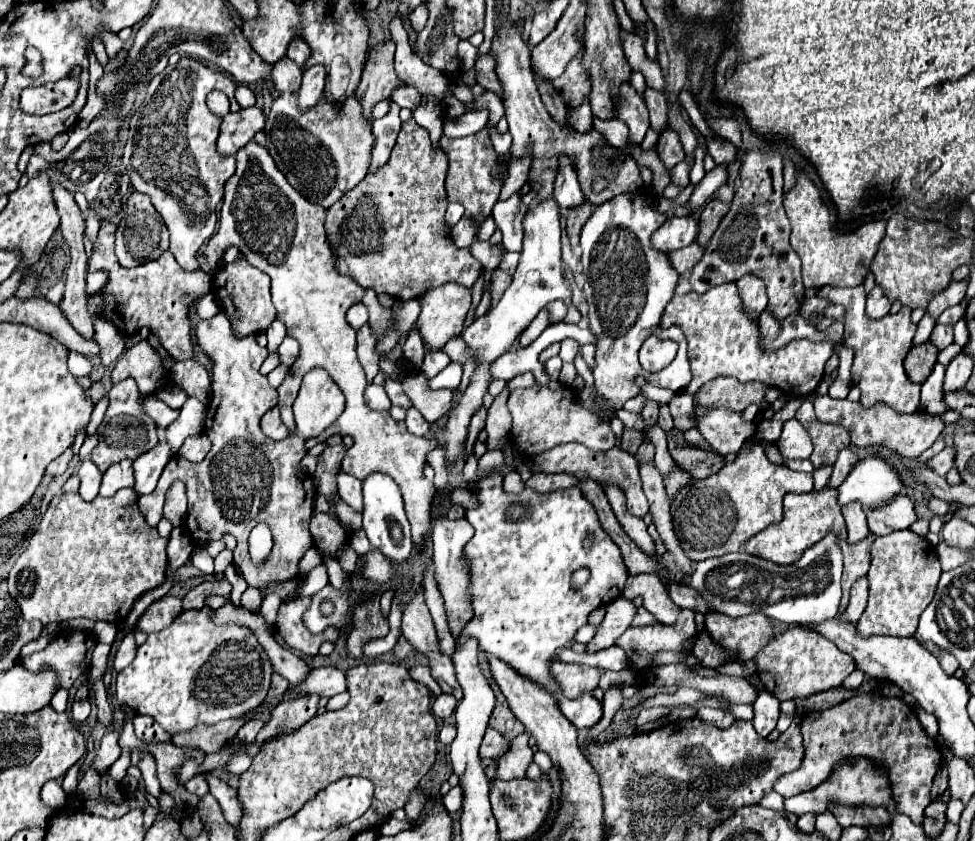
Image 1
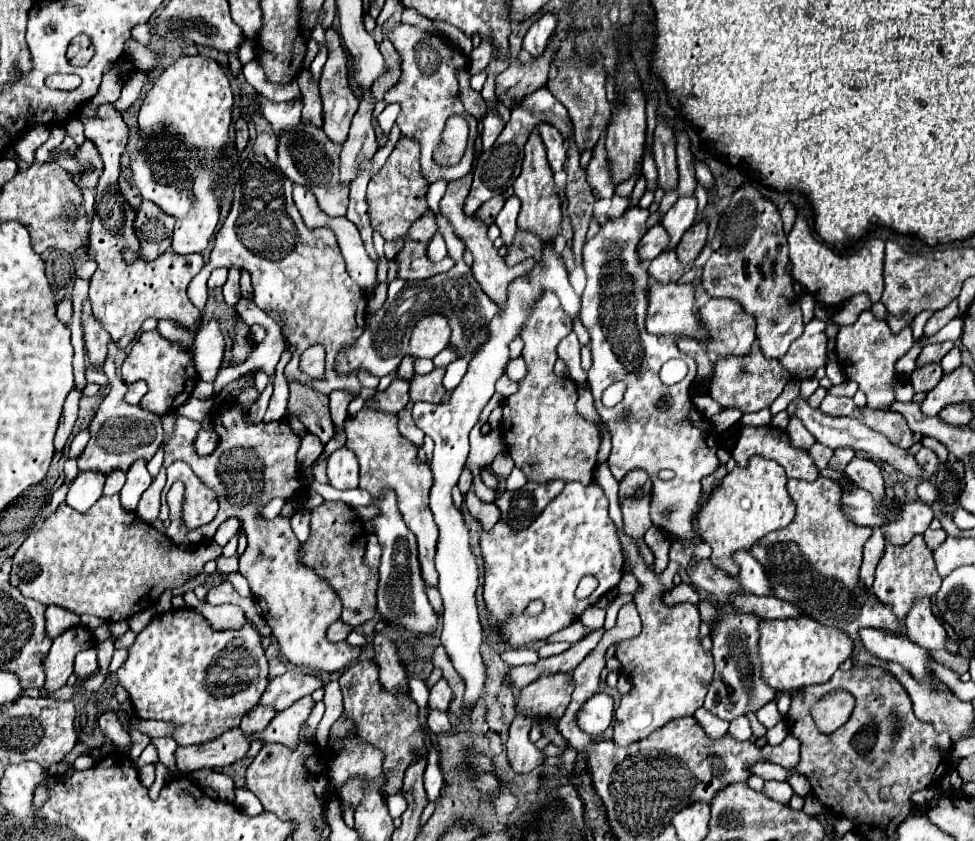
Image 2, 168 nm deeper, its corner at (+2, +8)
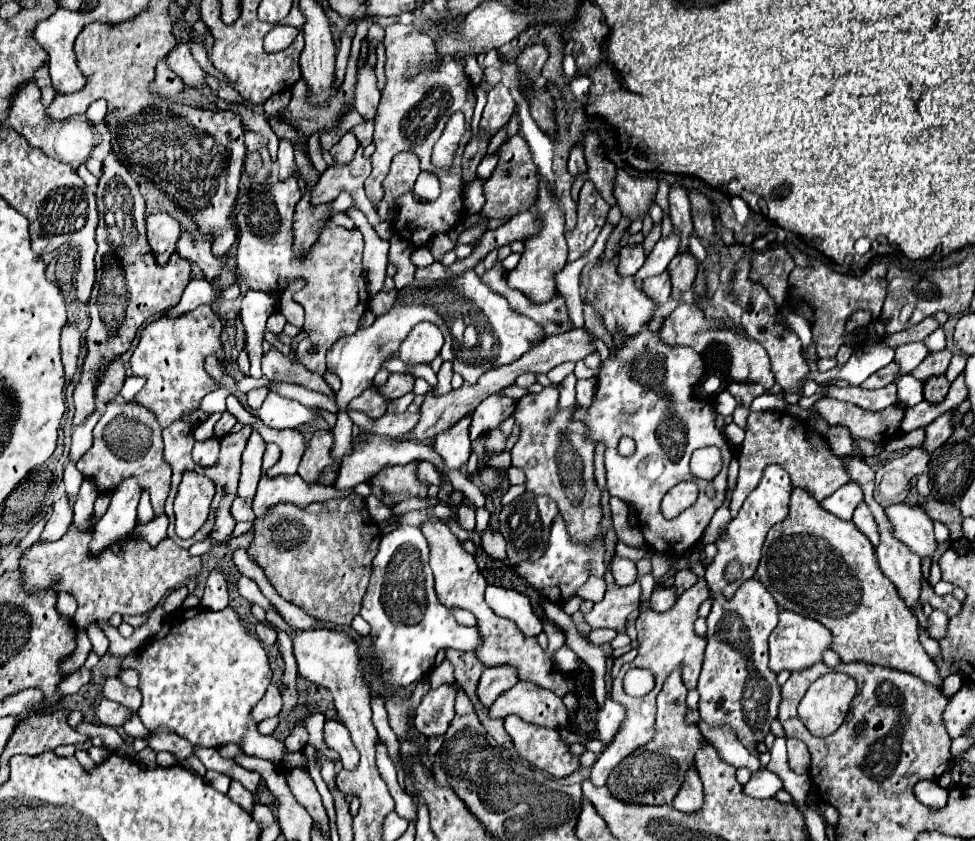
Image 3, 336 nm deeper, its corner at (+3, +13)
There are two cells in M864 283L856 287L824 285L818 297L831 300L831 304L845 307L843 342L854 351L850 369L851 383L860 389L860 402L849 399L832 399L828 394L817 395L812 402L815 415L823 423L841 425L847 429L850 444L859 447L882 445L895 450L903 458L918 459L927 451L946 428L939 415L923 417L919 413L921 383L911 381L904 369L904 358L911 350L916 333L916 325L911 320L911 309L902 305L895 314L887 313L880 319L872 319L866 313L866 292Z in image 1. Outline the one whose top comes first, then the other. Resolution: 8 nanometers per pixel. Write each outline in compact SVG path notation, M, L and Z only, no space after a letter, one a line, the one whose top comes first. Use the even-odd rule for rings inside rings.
M864 283L856 287L824 285L818 297L831 300L831 304L845 307L843 342L854 351L850 369L851 383L860 389L860 403L871 406L882 402L889 404L899 413L915 413L922 408L920 401L921 383L911 381L904 369L904 358L911 350L916 333L916 325L911 320L911 309L902 305L895 314L887 313L880 319L872 319L866 313L866 292Z
M828 394L817 395L812 402L815 415L823 423L841 425L847 429L850 436L850 444L859 447L869 445L882 445L890 450L895 450L903 458L918 459L919 455L927 451L936 439L940 437L946 428L946 423L939 415L923 417L923 413L899 413L889 404L882 402L871 406L863 406L860 402L851 402L849 399L832 399Z

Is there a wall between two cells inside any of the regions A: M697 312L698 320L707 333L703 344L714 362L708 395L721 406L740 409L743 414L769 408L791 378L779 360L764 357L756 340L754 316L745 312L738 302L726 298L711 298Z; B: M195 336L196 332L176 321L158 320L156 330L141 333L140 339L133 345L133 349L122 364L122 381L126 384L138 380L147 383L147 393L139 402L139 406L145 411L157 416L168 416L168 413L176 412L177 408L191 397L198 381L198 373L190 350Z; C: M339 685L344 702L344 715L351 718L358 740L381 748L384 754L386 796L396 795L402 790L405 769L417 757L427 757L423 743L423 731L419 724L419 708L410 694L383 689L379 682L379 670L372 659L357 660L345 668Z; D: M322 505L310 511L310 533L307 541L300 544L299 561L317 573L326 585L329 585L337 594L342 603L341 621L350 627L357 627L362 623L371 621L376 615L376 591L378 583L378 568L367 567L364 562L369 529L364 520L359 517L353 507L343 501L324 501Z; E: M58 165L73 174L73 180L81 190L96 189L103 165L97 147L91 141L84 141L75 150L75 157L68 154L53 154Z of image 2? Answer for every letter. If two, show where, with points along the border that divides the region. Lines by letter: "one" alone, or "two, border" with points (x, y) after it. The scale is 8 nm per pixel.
A: two, border (756, 340), (747, 354), (720, 357), (714, 362)
B: two, border (156, 330), (168, 340), (178, 342), (189, 348)
C: one
D: one
E: one

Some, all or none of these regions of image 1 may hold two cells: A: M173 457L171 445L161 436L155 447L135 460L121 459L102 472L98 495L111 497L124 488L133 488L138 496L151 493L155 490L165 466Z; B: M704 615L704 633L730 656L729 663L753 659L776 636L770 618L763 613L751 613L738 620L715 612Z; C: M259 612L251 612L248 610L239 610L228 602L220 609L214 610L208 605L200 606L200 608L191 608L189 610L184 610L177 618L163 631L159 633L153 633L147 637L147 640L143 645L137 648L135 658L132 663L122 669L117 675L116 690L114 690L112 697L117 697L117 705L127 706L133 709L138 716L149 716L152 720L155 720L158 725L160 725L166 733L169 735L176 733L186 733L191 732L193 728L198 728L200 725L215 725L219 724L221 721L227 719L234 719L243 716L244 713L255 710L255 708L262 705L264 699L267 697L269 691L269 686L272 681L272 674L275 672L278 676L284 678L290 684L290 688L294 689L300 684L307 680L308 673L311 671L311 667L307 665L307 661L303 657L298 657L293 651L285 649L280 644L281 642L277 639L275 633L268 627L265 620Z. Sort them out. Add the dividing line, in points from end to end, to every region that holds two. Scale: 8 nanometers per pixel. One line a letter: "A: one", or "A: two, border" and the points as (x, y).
A: two, border (133, 460), (131, 466), (134, 484), (132, 487)
B: one
C: two, border (214, 610), (212, 616), (218, 622), (234, 621), (245, 625), (254, 634), (273, 672)

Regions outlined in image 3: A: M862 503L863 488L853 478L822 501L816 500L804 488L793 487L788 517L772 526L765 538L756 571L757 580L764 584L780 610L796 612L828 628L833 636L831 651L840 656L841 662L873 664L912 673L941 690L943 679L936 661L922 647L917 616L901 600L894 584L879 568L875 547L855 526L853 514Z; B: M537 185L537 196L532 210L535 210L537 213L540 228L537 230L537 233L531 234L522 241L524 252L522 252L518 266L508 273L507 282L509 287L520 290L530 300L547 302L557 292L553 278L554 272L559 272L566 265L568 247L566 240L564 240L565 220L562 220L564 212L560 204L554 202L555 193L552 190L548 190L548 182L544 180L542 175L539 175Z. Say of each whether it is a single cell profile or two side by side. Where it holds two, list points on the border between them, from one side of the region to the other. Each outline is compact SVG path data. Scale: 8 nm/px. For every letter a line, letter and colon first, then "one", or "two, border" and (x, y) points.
A: two, border (820, 501), (819, 504), (825, 509), (842, 519), (852, 521)
B: one

